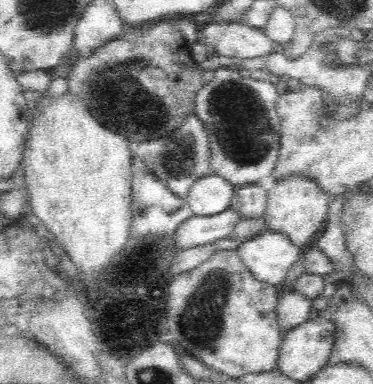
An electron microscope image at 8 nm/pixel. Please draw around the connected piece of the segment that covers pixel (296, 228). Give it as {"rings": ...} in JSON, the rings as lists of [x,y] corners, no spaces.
{"rings":[[[296,175],[284,178],[267,191],[267,206],[262,220],[268,230],[283,233],[294,245],[302,247],[320,231],[319,227],[324,227],[333,197],[307,177]]]}

